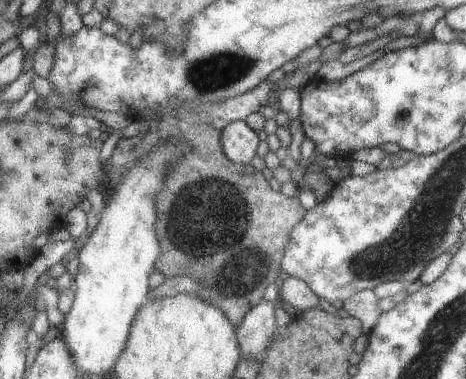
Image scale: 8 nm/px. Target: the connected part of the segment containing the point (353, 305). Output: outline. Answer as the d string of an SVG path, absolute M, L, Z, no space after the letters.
M367 288L344 299L342 309L347 315L358 319L362 325L362 333L368 335L381 313L378 309L378 301L373 290Z

